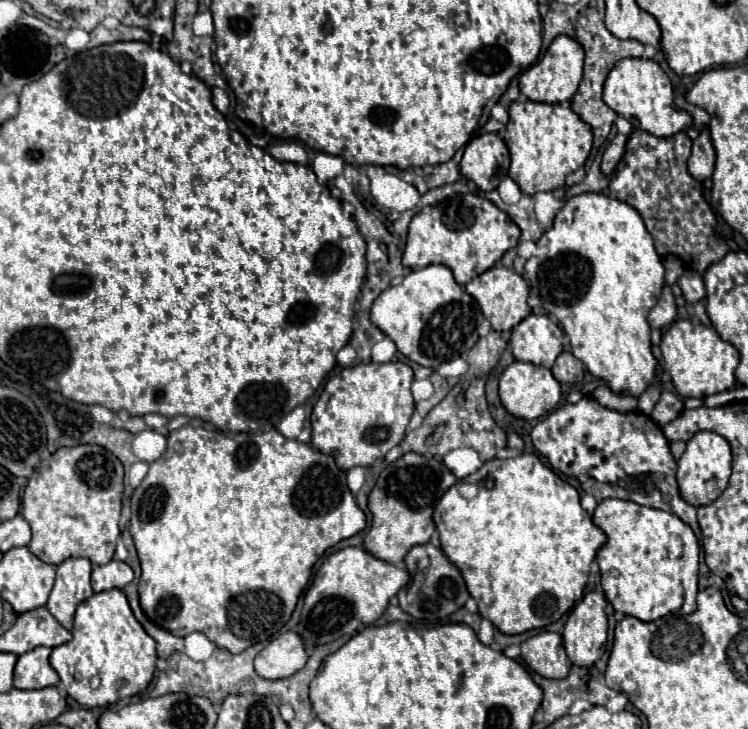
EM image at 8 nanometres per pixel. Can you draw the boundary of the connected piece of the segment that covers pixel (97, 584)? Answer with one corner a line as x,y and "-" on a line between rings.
110,561
106,565
92,567
92,589
96,593
108,589
124,589
134,579
132,569
124,561

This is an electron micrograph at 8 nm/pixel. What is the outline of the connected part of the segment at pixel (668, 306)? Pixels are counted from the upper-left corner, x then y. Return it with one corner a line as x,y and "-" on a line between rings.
666,285
658,303
648,313
648,325
652,329
664,329
674,321
674,317
676,317
676,303
670,293
670,287

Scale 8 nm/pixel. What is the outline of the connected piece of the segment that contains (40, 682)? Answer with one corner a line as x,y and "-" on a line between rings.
36,647
36,649
20,655
16,661
16,667
14,667
14,687
16,689
42,689
42,687
58,685
58,681
60,681
58,673
54,671
54,667
48,661
50,653
52,653
50,647

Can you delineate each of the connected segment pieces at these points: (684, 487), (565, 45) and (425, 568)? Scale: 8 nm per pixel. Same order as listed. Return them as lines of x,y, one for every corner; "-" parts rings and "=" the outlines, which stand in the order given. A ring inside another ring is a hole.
698,431
688,443
686,443
686,451
678,461
678,469
676,469
676,481
680,487
680,497
694,505
694,507
702,507
702,505
710,505
716,501
716,497
726,489
728,479
730,479
730,463
732,463
732,453
730,453
730,445
724,437
720,437
718,433
712,431
=
558,35
552,41
552,45
548,47
544,59
534,63
532,67
528,67
520,75
520,93
526,99
538,101
538,103
564,103
564,101
570,101
574,91
578,89
578,83
582,81
582,67
584,67
584,51
582,51
580,43
572,37
=
430,543
416,545
406,553
404,563
406,563
406,571
410,571
410,583
398,593
398,601
400,601
400,609
412,615
414,619
422,619
428,623
444,623
448,615
458,611
468,601
470,595
466,591
458,567
452,565
438,547

